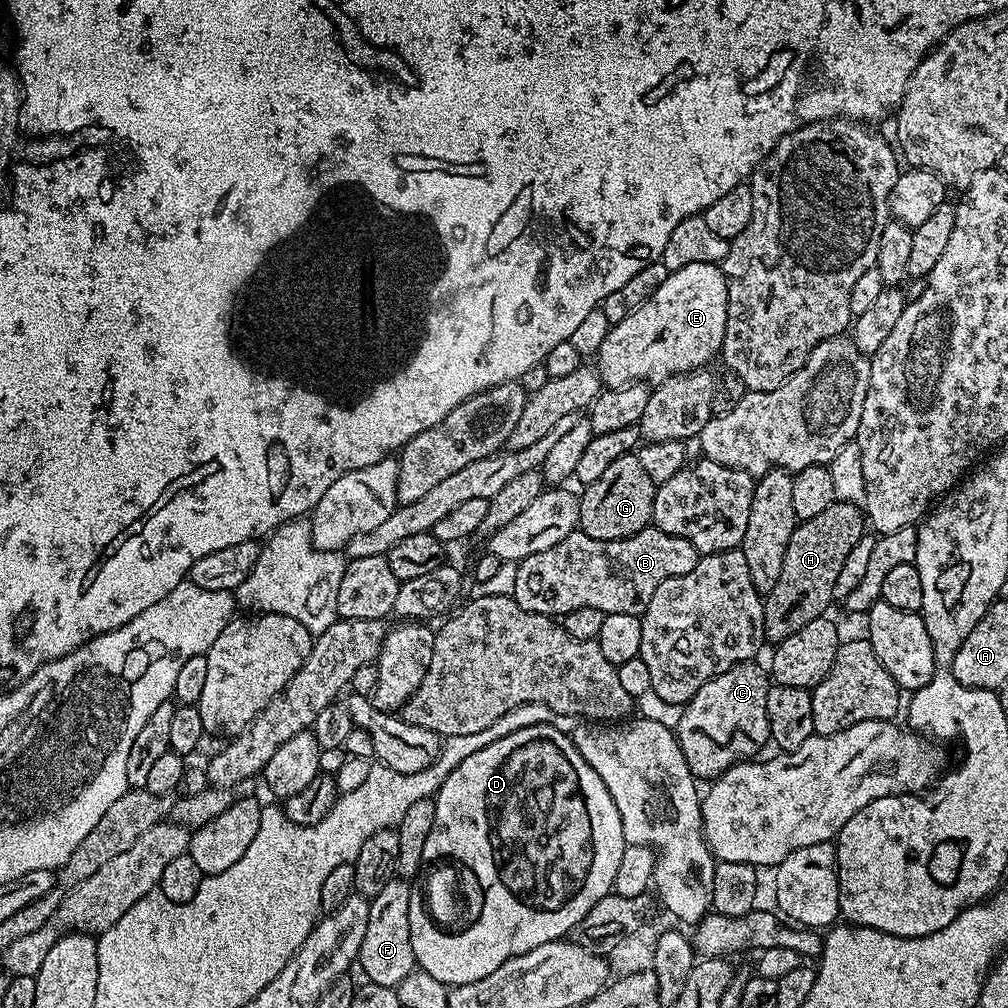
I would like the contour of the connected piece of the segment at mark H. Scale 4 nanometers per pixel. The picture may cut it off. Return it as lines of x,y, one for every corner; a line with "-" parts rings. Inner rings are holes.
841,500
826,506
815,518
797,523
794,534
790,534
790,546
786,546
786,558
782,558
782,574
778,574
774,590
763,597
765,641
781,644
790,634
829,611
827,608
834,603
834,582
838,582
838,573
858,538
865,534
865,513
857,505

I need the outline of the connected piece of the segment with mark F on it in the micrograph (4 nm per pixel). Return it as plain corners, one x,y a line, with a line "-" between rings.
393,878
379,891
378,895
371,897
368,909
370,918
366,922
366,935
362,937
362,946
358,957
358,968
364,971
363,979
369,984
390,986
396,988
417,967
414,946
410,942
410,898
413,885
407,879

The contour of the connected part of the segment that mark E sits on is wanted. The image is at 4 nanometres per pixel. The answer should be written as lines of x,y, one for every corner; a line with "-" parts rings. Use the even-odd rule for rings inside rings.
690,262
682,270
669,272
666,282
654,290
654,294
630,318
612,325
594,357
594,367
600,373
601,385
608,388
624,388
637,382
659,382
680,372
695,372
708,366
712,359
721,355
726,334
728,313
728,280
720,264

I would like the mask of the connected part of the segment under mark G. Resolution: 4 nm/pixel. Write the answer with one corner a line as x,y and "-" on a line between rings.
635,454
617,458
598,482
587,485
580,496
580,527
590,538
625,540
652,524
657,485
650,482

